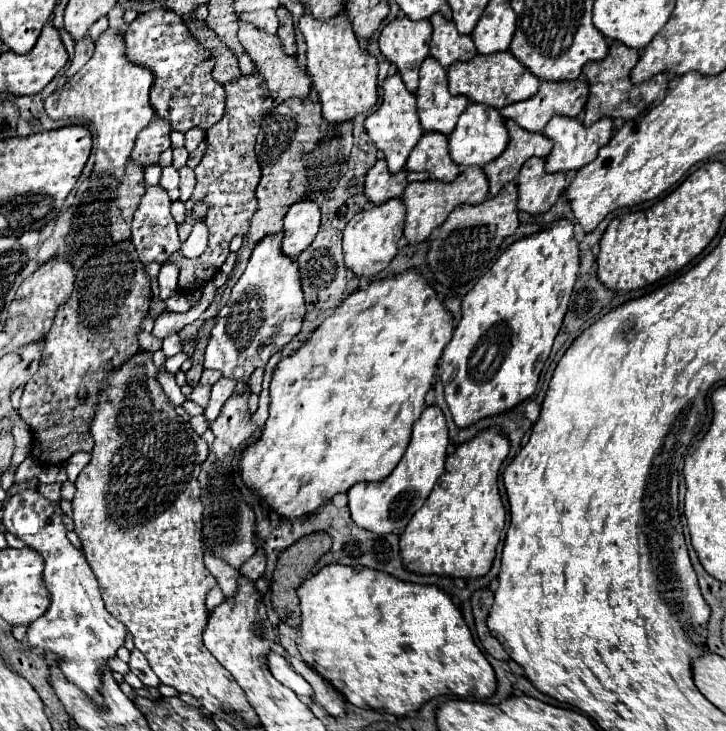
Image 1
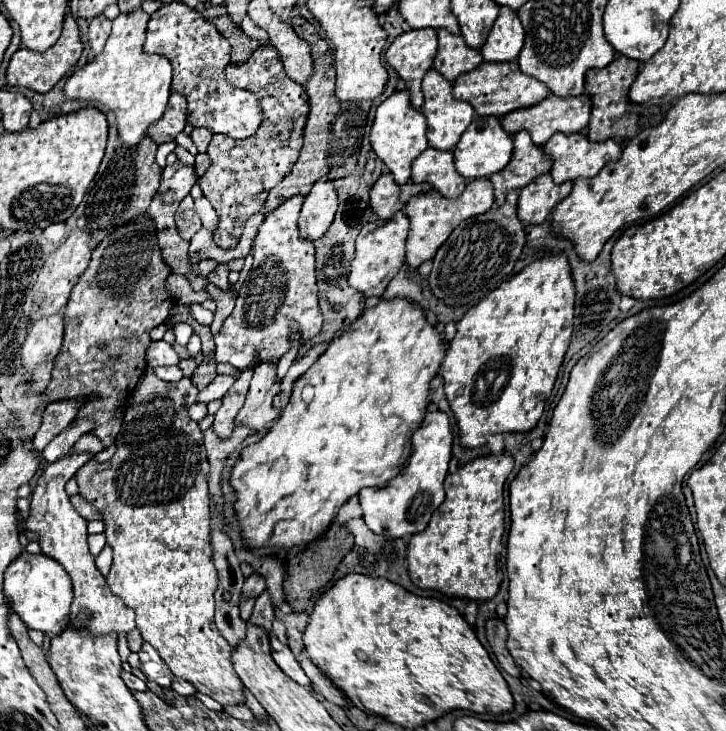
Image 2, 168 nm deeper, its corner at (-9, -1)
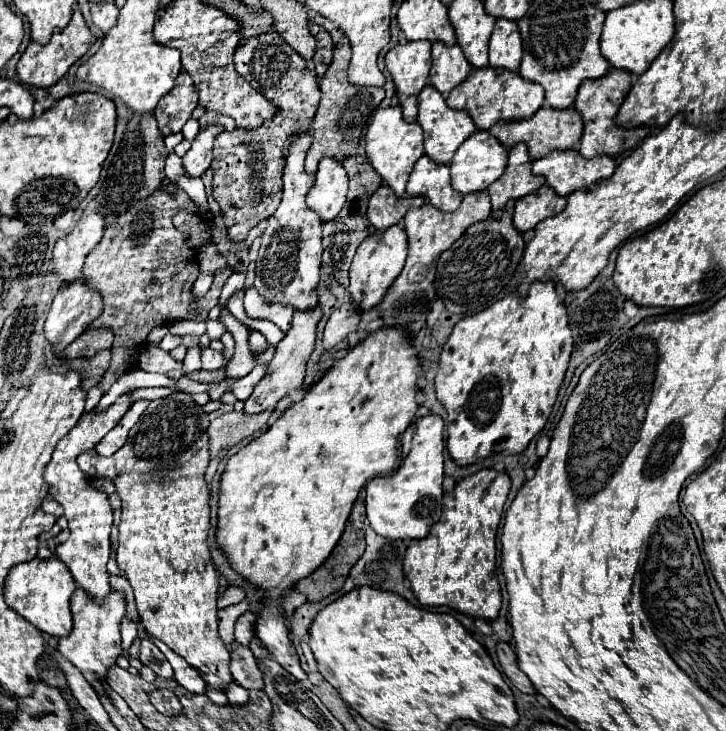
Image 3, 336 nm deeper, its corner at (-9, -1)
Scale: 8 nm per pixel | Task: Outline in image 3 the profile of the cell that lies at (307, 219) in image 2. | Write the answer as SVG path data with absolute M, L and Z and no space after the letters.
M333 157L321 159L315 185L307 193L309 209L313 209L325 223L339 215L345 197L347 197L347 173L343 165Z

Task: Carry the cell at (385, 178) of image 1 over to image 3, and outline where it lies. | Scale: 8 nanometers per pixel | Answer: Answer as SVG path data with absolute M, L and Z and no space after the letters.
M381 185L369 199L367 217L375 229L387 229L401 223L411 207L421 207L423 203L425 197L397 197L393 189Z

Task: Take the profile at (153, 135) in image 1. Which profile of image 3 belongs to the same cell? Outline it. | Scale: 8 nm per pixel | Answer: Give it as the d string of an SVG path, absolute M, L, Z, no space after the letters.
M181 71L175 87L159 101L155 109L155 119L159 125L159 131L167 137L171 133L179 133L181 127L191 119L193 109L197 107L197 91L193 87L191 77Z

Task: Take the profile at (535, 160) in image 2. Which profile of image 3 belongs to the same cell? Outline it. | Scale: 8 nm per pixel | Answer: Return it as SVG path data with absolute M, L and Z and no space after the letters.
M517 143L509 151L509 163L505 173L497 183L489 185L489 195L493 203L493 217L501 217L503 207L509 199L521 199L533 191L537 191L545 183L543 177L531 171L531 157L525 143Z

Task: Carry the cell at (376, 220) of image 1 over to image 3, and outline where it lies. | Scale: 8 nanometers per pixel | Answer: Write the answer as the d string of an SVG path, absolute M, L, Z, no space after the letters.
M393 225L385 231L377 231L369 235L357 247L357 253L353 257L353 265L349 271L349 281L351 281L349 293L361 311L367 311L383 301L387 289L395 281L395 277L401 273L405 257L407 257L407 235L399 225Z

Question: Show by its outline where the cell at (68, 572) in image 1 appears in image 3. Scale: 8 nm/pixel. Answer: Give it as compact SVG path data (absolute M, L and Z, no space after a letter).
M129 393L119 397L105 413L85 413L79 423L57 443L53 451L53 459L49 461L45 469L45 483L49 485L49 495L65 509L65 517L69 521L69 531L71 537L57 545L55 555L61 559L67 569L71 571L77 587L81 587L93 601L101 603L109 593L109 573L107 573L107 559L109 559L109 533L111 533L111 523L113 523L113 513L107 501L107 495L93 489L89 485L89 477L77 467L77 457L83 451L93 449L113 427L115 423L125 415L125 411L131 405Z

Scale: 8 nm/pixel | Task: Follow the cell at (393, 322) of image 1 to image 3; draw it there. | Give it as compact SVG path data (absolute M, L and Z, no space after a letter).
M379 327L355 347L347 349L345 357L337 359L321 379L307 389L305 397L293 403L259 439L239 449L227 461L221 475L217 543L237 573L265 589L265 607L257 617L255 635L265 643L271 657L299 681L307 679L307 675L289 639L279 603L281 591L313 573L329 557L365 483L371 481L371 477L383 477L395 471L401 435L419 409L417 379L421 371L423 365L413 341L409 341L409 333L405 333L405 329Z

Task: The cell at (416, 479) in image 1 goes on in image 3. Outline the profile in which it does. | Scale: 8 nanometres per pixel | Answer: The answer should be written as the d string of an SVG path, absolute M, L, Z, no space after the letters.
M439 415L417 417L417 431L411 441L411 451L401 467L387 477L375 477L365 487L367 519L373 531L387 539L423 539L433 523L441 517L443 499L443 419Z

